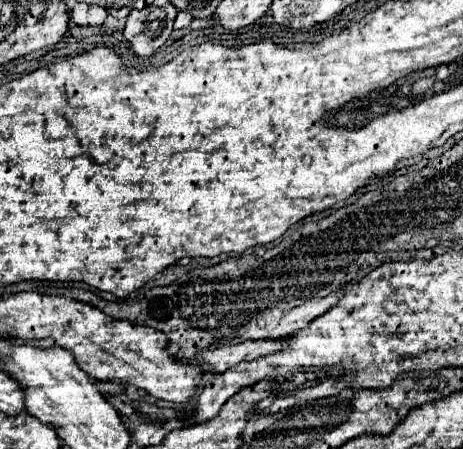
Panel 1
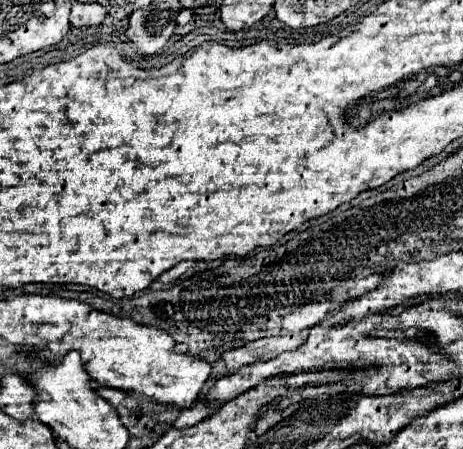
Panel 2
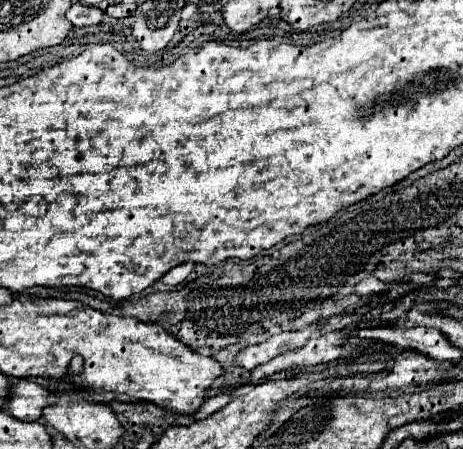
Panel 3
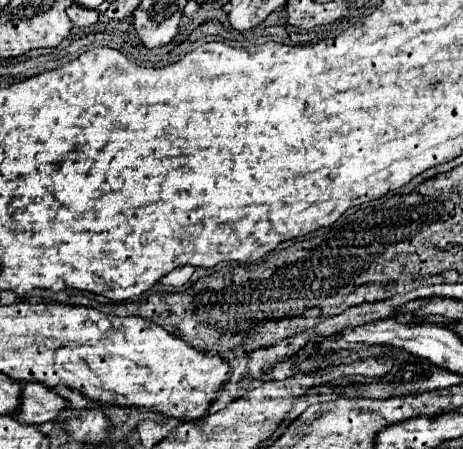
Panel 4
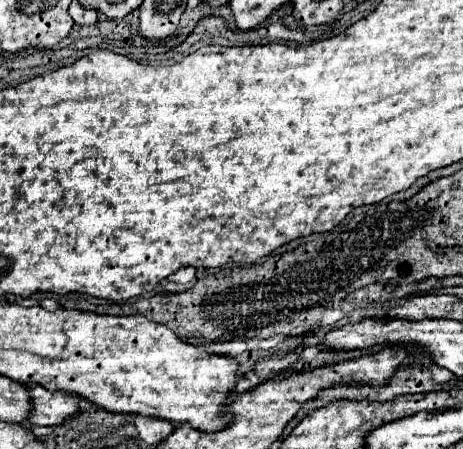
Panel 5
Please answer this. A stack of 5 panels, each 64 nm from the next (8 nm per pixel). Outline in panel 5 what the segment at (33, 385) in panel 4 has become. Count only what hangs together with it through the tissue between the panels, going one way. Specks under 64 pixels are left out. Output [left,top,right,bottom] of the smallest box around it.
[28,386,80,426]

